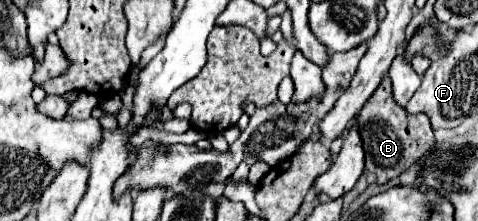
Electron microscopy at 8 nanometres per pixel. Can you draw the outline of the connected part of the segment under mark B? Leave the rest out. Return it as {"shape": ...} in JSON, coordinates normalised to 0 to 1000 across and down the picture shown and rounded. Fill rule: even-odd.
{"shape":[[[805,344],[801,380],[768,452],[747,525],[747,561],[759,615],[764,670],[764,760],[789,796],[789,833],[810,833],[818,805],[839,796],[860,742],[893,706],[910,661],[910,615],[902,552],[885,516],[851,516],[847,489],[826,471],[818,434],[818,362]]]}

